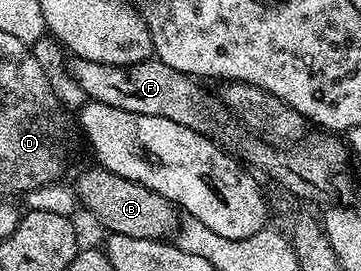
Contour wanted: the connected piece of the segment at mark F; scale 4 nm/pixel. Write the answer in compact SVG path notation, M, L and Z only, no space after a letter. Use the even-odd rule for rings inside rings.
M73 57L67 67L68 74L90 101L107 103L107 107L119 107L135 115L155 115L159 119L171 119L171 123L183 123L191 127L191 131L224 143L230 150L237 149L233 151L246 166L260 169L265 165L265 150L269 145L264 140L256 141L253 138L256 136L243 131L221 102L220 96L216 92L208 93L198 78L175 71L175 67L167 67L167 63L156 59L134 65L100 65L82 57Z

